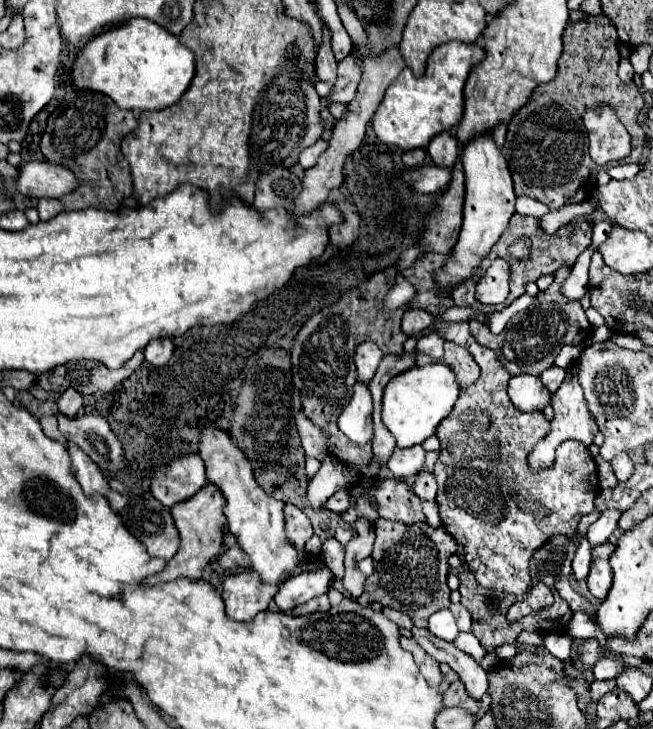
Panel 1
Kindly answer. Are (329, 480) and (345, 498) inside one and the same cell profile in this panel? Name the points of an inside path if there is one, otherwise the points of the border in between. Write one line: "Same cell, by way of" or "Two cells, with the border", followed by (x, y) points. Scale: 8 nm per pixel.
Two cells, with the border (324, 509), (324, 506), (326, 506), (328, 500), (335, 493), (337, 493), (337, 491), (341, 491), (341, 489), (346, 489), (347, 487)

